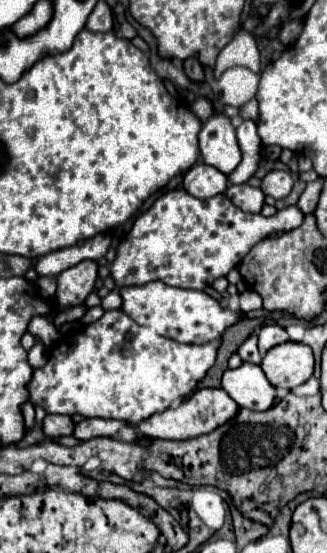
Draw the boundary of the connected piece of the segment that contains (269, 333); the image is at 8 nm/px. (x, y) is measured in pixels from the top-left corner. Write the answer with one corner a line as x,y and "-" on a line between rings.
264,325
258,333
258,349
262,355
274,345
280,345
286,341
288,341
288,333
280,325

